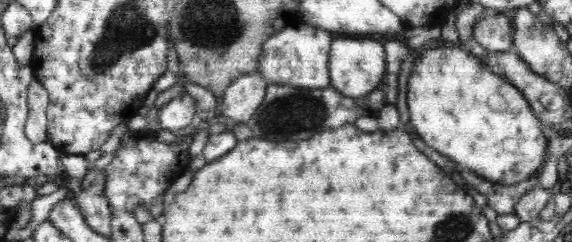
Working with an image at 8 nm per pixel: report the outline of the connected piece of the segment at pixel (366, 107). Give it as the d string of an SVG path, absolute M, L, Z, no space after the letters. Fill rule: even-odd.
M386 66L382 83L370 93L367 93L365 96L360 96L359 98L345 96L331 86L327 88L305 88L291 85L269 84L263 102L255 111L255 115L251 116L251 119L247 120L246 123L251 127L255 138L263 138L263 140L271 140L271 142L285 142L285 140L297 142L297 140L307 140L307 138L311 138L311 136L315 136L315 134L319 134L319 132L323 132L323 130L339 128L339 126L345 126L345 124L354 124L357 119L364 116L377 118L381 108L389 104L387 102L385 88L383 87L385 86L385 80L387 80Z

